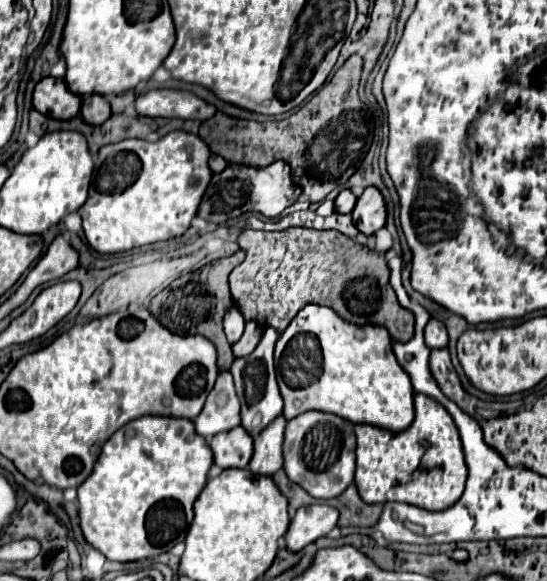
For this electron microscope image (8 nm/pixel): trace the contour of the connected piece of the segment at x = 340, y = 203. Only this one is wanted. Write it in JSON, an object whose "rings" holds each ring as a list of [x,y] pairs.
{"rings":[[[342,189],[334,203],[336,203],[336,211],[338,211],[338,213],[350,213],[350,211],[354,209],[356,195],[354,195],[350,189]]]}

